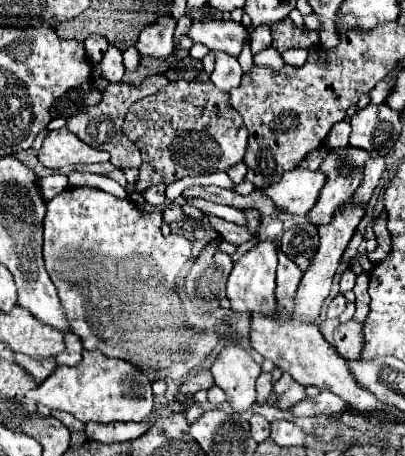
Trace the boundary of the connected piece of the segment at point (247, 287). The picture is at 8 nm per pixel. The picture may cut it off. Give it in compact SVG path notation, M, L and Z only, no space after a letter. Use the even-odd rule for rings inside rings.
M257 242L247 254L243 254L227 280L227 298L233 312L261 312L275 314L275 268L277 268L277 246L273 242Z

